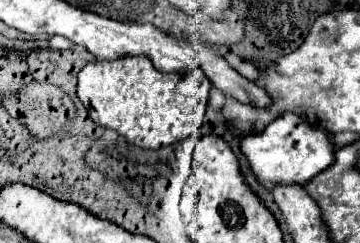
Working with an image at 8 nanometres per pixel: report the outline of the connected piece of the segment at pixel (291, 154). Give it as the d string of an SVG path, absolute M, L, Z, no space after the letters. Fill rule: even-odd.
M283 114L273 120L261 134L251 134L241 140L241 152L245 154L253 176L263 186L287 186L307 184L315 174L325 170L333 160L333 142L323 128L309 126L297 114Z

